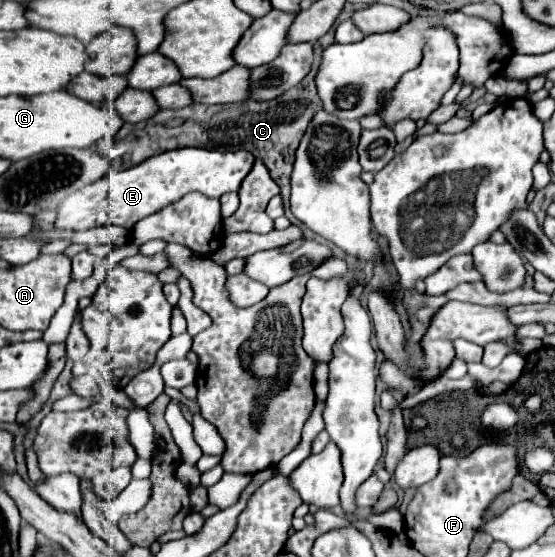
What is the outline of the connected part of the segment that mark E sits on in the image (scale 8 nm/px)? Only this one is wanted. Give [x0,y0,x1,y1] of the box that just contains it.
[56,148,254,230]

